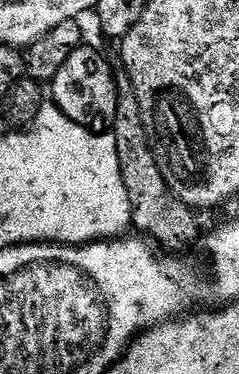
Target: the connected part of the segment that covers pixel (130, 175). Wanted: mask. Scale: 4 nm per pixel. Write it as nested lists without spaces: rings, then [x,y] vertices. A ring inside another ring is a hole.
[[[120,69],[115,72],[115,81],[118,91],[117,109],[110,132],[116,139],[116,155],[120,162],[121,178],[124,179],[124,187],[128,191],[131,226],[137,232],[150,236],[157,244],[162,243],[168,248],[165,250],[178,253],[180,252],[178,250],[197,239],[198,223],[195,219],[197,216],[190,206],[175,196],[160,174],[130,76],[125,70]]]

